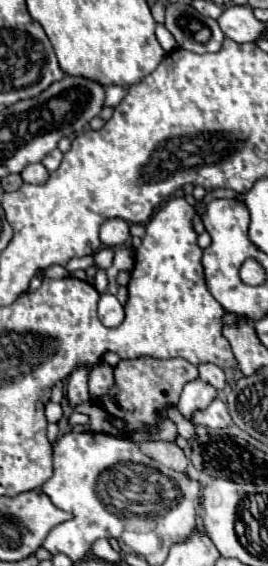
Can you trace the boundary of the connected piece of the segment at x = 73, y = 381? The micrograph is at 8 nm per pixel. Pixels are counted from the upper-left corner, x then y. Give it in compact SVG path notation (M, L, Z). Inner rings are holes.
M80 364L68 380L68 400L72 406L88 400L88 366Z

